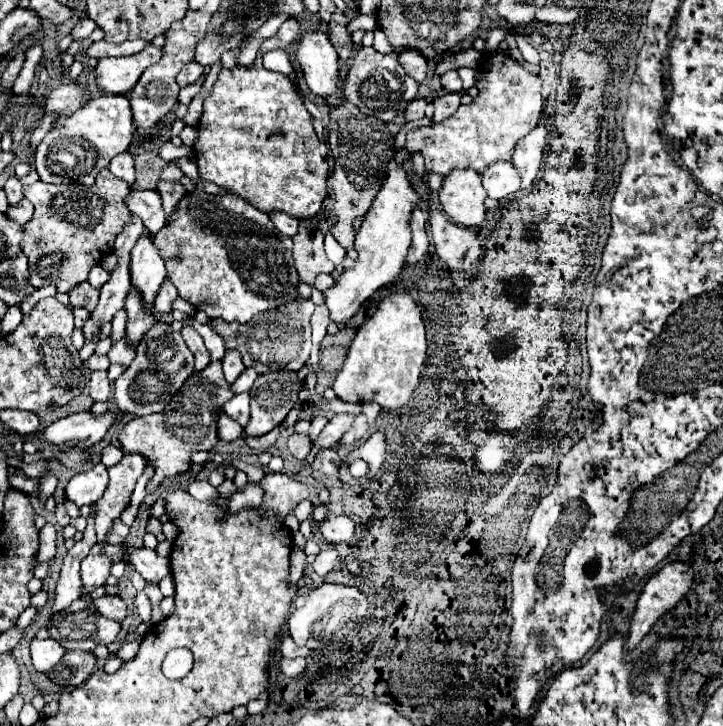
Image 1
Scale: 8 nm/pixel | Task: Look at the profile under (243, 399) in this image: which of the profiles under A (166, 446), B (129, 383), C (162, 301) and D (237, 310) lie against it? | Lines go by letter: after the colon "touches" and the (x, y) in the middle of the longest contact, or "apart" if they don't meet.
A: touches (227, 401)
B: apart
C: apart
D: apart

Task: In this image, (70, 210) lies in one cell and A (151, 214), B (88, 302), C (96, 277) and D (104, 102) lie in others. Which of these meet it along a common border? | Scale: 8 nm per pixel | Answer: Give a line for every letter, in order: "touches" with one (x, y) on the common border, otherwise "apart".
A: touches (125, 203)
B: touches (78, 283)
C: touches (90, 270)
D: touches (73, 183)

